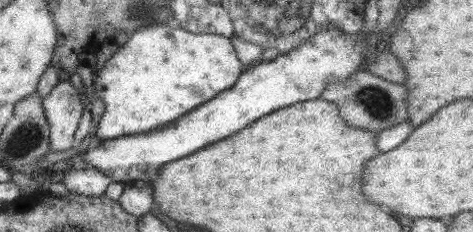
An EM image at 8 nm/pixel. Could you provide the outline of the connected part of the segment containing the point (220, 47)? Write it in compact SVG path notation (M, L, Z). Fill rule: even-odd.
M152 23L138 27L92 78L90 94L95 94L104 104L104 112L94 129L94 135L98 139L108 140L170 125L170 122L176 122L182 114L194 110L195 106L234 86L242 71L242 65L228 38L217 34L192 34L174 23Z

